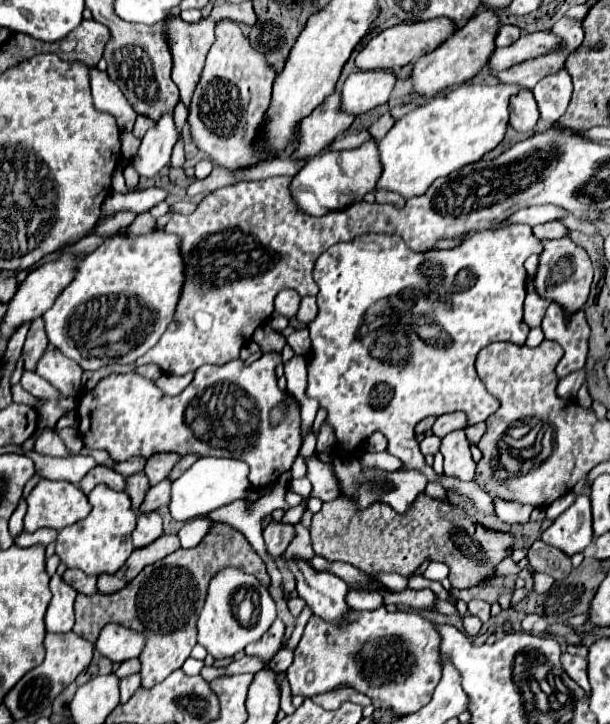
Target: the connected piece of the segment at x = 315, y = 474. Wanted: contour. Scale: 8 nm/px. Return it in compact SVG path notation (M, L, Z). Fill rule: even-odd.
M306 447L300 449L300 455L304 457L306 463L306 477L312 483L312 491L308 497L304 497L304 509L308 505L308 499L316 497L320 501L330 501L330 499L338 499L338 487L334 481L334 473L330 473L330 463L322 463L318 461L314 455L314 451L308 451Z

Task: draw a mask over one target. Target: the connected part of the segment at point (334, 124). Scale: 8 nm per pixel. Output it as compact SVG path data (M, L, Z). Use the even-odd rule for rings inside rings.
M336 87L336 91L324 103L320 103L318 109L300 121L300 139L296 147L296 155L300 159L322 153L334 141L334 137L350 129L354 115L342 111L340 105L340 87Z

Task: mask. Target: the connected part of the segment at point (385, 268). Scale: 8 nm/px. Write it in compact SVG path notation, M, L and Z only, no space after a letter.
M510 225L510 227L502 227L496 231L478 231L472 233L460 247L456 249L448 249L448 251L426 251L426 253L414 253L412 249L408 249L402 241L402 237L398 235L384 235L384 233L364 233L354 237L348 243L336 243L332 245L328 251L324 251L314 267L314 281L318 283L320 291L316 295L318 299L318 315L316 319L310 323L310 339L312 339L312 361L308 365L308 395L320 401L320 407L324 407L328 411L326 421L336 429L336 453L342 455L350 455L356 453L362 443L374 433L374 431L382 431L388 439L388 453L396 455L398 459L402 459L404 469L418 469L422 471L430 481L436 481L442 487L454 487L458 489L462 495L472 497L476 501L476 505L488 513L494 511L492 499L488 493L484 493L482 489L476 489L473 481L463 482L454 477L436 475L432 471L432 467L426 467L422 453L418 453L418 441L414 439L414 427L424 419L424 417L440 417L444 413L452 413L452 411L462 411L466 413L470 425L482 423L486 421L498 407L500 401L488 393L488 389L482 385L480 377L476 375L474 369L474 361L480 349L484 349L486 345L494 343L494 341L502 341L506 339L508 343L514 345L524 345L530 327L522 321L522 305L524 305L524 297L526 297L526 287L524 287L524 279L526 279L526 269L524 269L524 261L532 255L532 253L542 253L542 245L540 241L532 235L532 229L528 225Z

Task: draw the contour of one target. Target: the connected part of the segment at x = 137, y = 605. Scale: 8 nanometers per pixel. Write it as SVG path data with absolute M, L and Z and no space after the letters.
M216 523L212 531L202 539L194 549L178 549L164 561L148 565L128 587L114 595L78 595L74 603L74 633L90 643L96 643L102 627L106 623L118 623L140 633L146 633L146 649L140 655L140 675L142 687L154 687L164 681L172 671L180 669L190 657L192 647L196 645L196 619L202 611L202 601L210 577L224 567L240 567L246 573L258 577L266 587L270 577L266 573L264 561L254 553L246 537L226 523Z

